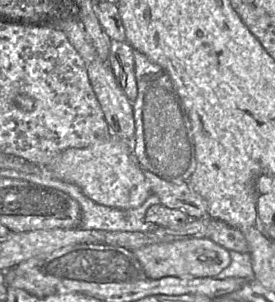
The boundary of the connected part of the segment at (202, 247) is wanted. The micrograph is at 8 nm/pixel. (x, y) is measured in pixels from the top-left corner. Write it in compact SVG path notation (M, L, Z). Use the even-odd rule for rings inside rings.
M207 237L147 245L133 251L133 254L150 279L159 279L165 276L214 278L231 263L229 251Z

